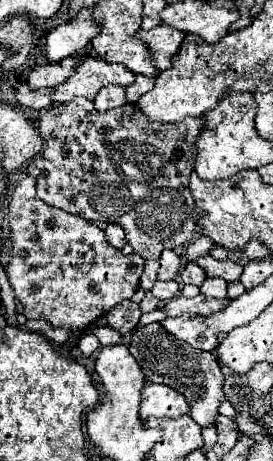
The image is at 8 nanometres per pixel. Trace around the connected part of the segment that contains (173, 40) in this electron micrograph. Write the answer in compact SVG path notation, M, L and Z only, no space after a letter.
M160 24L152 30L138 30L138 38L146 40L150 52L154 54L154 64L158 70L168 70L172 66L172 58L178 54L180 44L184 40L184 32L174 30L166 24Z

